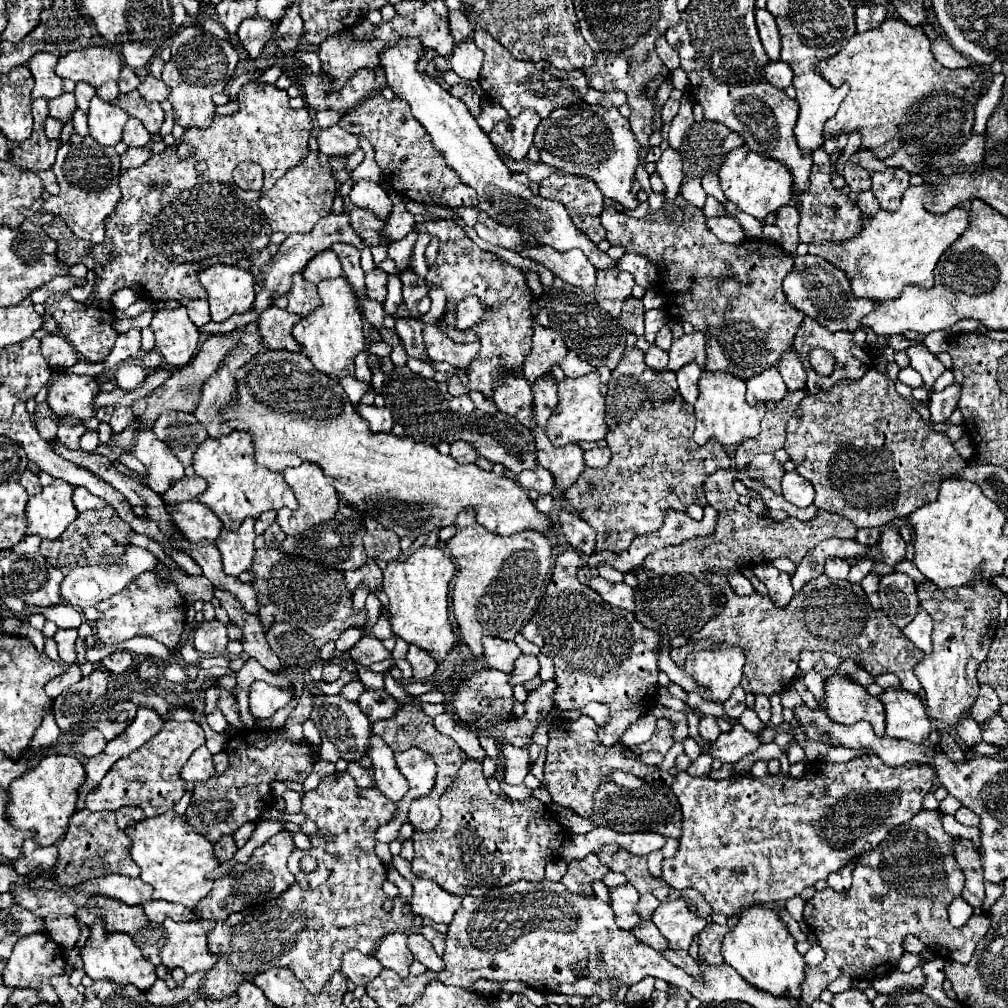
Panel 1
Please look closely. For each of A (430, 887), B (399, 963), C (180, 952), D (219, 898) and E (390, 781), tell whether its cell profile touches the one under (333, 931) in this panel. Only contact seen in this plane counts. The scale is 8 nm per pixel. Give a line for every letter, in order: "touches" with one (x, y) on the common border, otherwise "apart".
A: touches (410, 907)
B: touches (388, 934)
C: touches (210, 950)
D: touches (268, 898)
E: touches (385, 795)

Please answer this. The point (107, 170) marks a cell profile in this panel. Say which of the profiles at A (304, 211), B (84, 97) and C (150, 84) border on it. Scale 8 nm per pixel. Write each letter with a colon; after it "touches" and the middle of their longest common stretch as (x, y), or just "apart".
A: apart
B: apart
C: apart

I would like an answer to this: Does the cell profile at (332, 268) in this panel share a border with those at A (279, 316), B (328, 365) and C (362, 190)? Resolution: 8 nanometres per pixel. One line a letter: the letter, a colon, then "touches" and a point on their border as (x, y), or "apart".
A: apart
B: touches (329, 279)
C: apart

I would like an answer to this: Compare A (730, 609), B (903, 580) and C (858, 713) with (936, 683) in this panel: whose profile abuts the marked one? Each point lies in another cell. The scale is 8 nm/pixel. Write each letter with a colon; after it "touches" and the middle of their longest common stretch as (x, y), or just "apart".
A: touches (915, 673)
B: touches (917, 596)
C: apart

